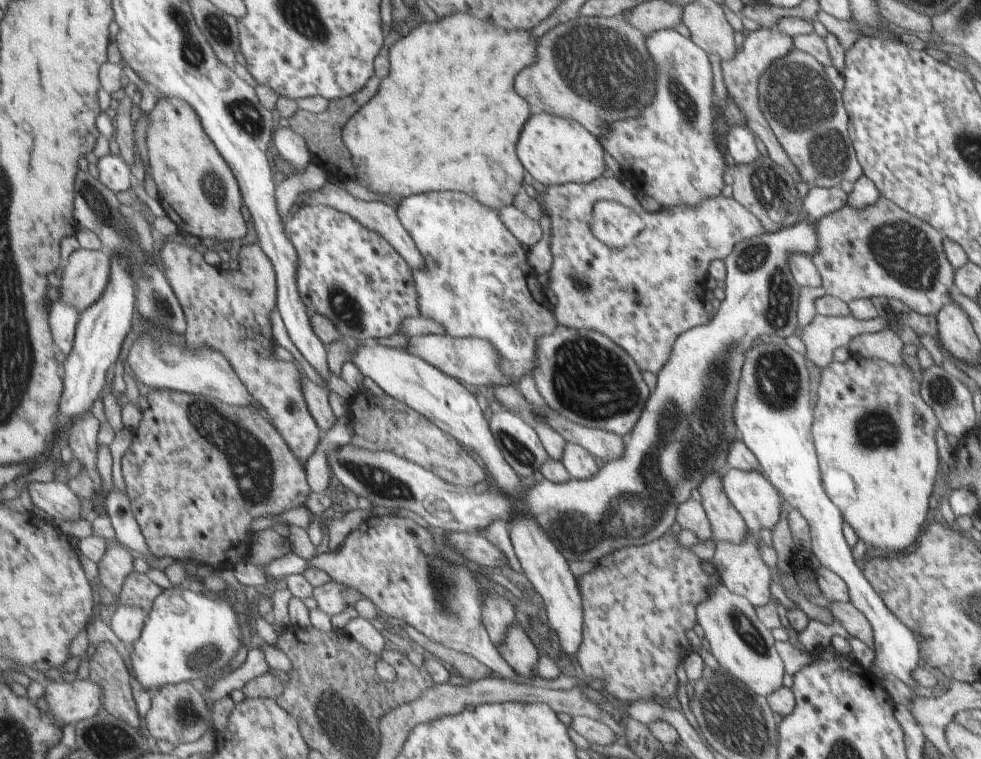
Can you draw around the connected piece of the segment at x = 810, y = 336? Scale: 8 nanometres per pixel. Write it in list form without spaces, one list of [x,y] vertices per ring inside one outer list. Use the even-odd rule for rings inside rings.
[[[819,313],[802,328],[799,338],[803,342],[805,358],[813,366],[825,368],[833,360],[832,351],[857,335],[876,333],[887,327],[884,316],[860,321],[851,314],[847,316],[823,316]]]

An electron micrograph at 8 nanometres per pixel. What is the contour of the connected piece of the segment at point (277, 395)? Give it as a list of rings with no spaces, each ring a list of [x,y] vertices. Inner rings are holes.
[[[179,239],[168,241],[161,250],[165,274],[189,320],[186,344],[194,353],[213,346],[213,350],[225,354],[251,394],[270,412],[271,422],[290,448],[303,462],[309,460],[323,432],[305,398],[304,375],[297,363],[279,360],[273,354],[271,314],[277,306],[278,278],[272,258],[260,244],[242,246],[240,269],[236,271],[207,264],[205,258],[205,254]]]

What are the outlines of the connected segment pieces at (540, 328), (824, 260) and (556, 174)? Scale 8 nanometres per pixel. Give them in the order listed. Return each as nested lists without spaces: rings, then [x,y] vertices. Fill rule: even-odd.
[[[427,192],[427,194],[414,194],[411,197],[405,197],[403,200],[399,200],[396,203],[397,218],[404,225],[404,229],[408,231],[408,234],[412,237],[412,241],[417,246],[423,260],[425,260],[424,269],[410,270],[413,274],[413,282],[415,282],[415,288],[417,290],[417,300],[419,300],[419,317],[433,321],[444,330],[443,334],[453,338],[465,338],[475,337],[478,339],[484,339],[488,343],[491,343],[496,348],[496,354],[500,355],[500,370],[508,375],[511,379],[511,384],[515,385],[521,380],[521,377],[525,375],[531,375],[536,365],[536,348],[537,341],[540,340],[540,336],[550,335],[553,330],[556,329],[558,322],[554,319],[553,310],[549,308],[551,306],[547,301],[542,287],[537,282],[535,272],[532,267],[528,265],[528,252],[530,246],[525,246],[522,242],[519,242],[507,227],[501,222],[500,214],[497,214],[497,210],[486,207],[481,202],[475,200],[473,196],[469,196],[458,192]]]
[[[879,196],[875,205],[858,209],[846,202],[837,210],[819,217],[816,226],[820,250],[819,253],[813,253],[810,259],[820,274],[820,287],[825,295],[837,297],[844,303],[853,299],[874,300],[884,296],[902,302],[917,314],[934,317],[948,302],[947,294],[953,288],[955,269],[944,254],[941,234],[925,221],[901,210],[896,203]]]
[[[537,113],[527,117],[519,132],[516,155],[525,172],[543,186],[568,183],[588,183],[603,174],[603,150],[590,131],[573,119],[562,119],[557,115]]]

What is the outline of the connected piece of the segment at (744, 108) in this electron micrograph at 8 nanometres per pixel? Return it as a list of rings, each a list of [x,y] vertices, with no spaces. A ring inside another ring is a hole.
[[[759,27],[757,30],[747,31],[746,34],[740,37],[737,43],[735,43],[735,48],[736,51],[729,60],[720,62],[722,81],[730,97],[730,101],[733,102],[740,113],[744,115],[744,126],[750,130],[753,136],[757,136],[757,138],[763,142],[768,157],[772,158],[773,162],[780,163],[781,166],[784,166],[785,170],[788,170],[789,174],[792,174],[793,178],[798,178],[799,181],[800,176],[796,167],[792,165],[785,156],[783,149],[776,141],[773,131],[769,128],[766,118],[759,110],[756,91],[759,75],[765,68],[774,60],[783,58],[783,56],[793,48],[791,39],[777,31],[774,27],[773,30]]]

